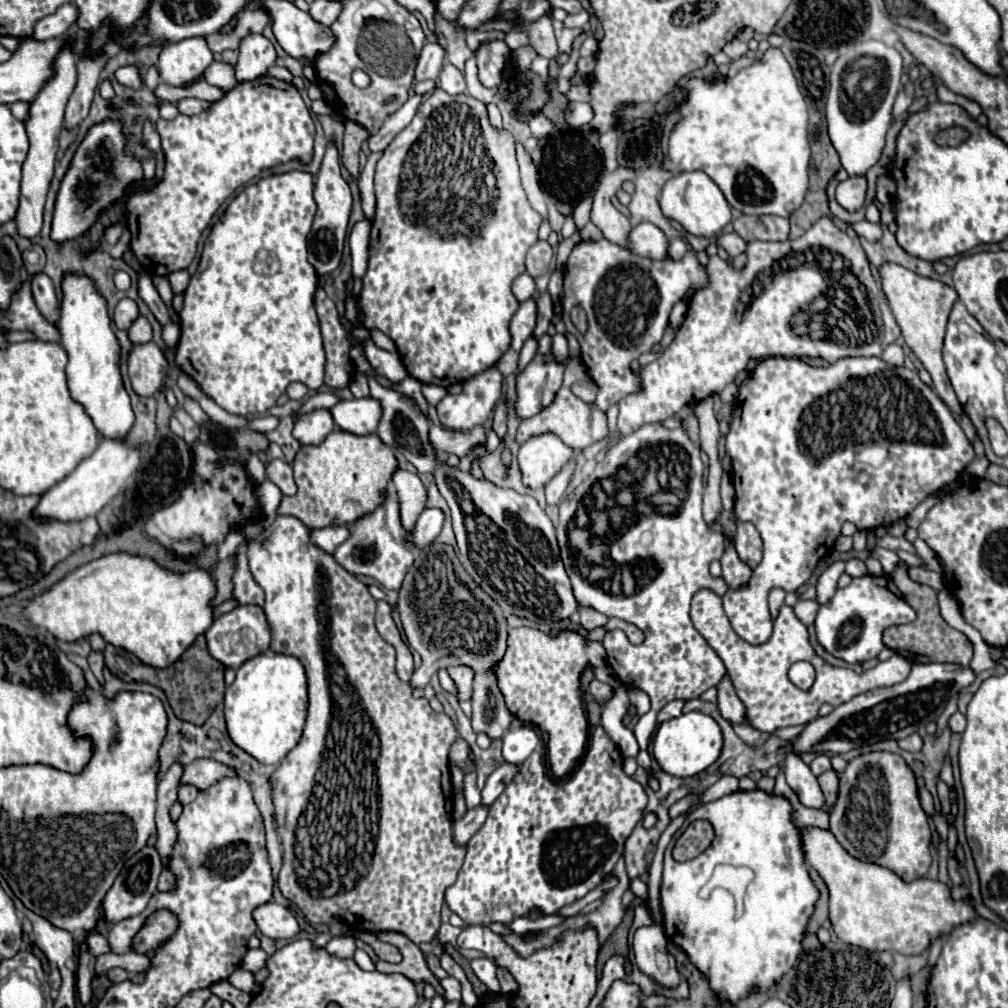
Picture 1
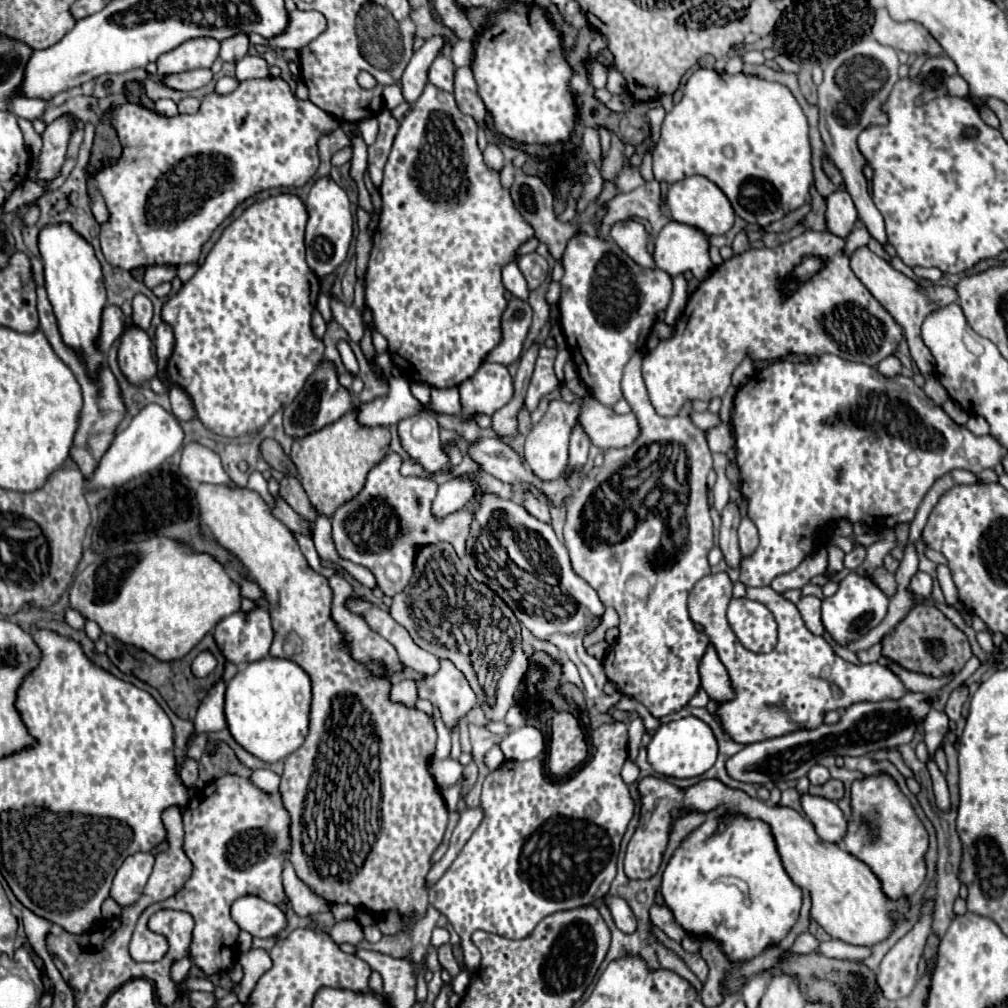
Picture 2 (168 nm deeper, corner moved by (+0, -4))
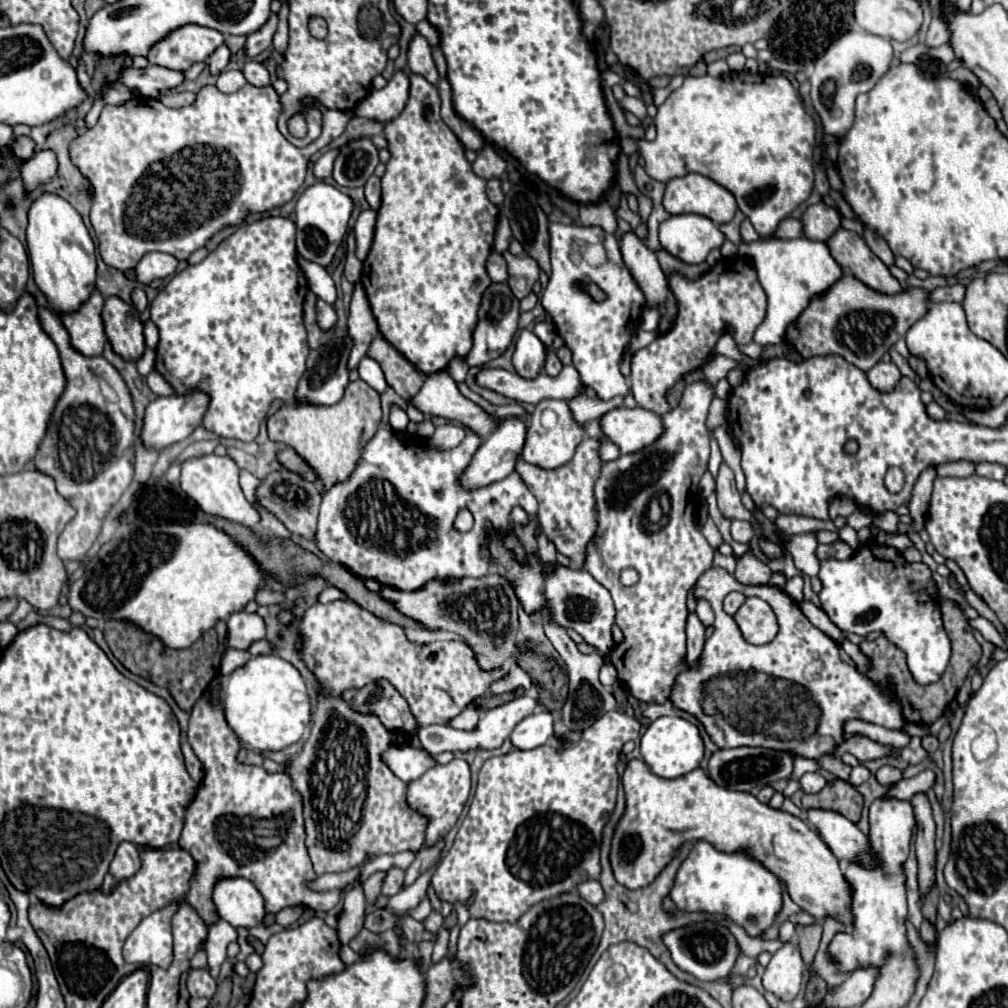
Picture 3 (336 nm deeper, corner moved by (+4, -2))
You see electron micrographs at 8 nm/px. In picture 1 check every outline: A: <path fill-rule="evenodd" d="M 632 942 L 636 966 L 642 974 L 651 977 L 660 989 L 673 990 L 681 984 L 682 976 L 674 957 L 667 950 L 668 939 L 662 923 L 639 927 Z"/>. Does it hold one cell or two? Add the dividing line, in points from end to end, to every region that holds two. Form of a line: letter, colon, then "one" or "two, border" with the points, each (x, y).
A: one

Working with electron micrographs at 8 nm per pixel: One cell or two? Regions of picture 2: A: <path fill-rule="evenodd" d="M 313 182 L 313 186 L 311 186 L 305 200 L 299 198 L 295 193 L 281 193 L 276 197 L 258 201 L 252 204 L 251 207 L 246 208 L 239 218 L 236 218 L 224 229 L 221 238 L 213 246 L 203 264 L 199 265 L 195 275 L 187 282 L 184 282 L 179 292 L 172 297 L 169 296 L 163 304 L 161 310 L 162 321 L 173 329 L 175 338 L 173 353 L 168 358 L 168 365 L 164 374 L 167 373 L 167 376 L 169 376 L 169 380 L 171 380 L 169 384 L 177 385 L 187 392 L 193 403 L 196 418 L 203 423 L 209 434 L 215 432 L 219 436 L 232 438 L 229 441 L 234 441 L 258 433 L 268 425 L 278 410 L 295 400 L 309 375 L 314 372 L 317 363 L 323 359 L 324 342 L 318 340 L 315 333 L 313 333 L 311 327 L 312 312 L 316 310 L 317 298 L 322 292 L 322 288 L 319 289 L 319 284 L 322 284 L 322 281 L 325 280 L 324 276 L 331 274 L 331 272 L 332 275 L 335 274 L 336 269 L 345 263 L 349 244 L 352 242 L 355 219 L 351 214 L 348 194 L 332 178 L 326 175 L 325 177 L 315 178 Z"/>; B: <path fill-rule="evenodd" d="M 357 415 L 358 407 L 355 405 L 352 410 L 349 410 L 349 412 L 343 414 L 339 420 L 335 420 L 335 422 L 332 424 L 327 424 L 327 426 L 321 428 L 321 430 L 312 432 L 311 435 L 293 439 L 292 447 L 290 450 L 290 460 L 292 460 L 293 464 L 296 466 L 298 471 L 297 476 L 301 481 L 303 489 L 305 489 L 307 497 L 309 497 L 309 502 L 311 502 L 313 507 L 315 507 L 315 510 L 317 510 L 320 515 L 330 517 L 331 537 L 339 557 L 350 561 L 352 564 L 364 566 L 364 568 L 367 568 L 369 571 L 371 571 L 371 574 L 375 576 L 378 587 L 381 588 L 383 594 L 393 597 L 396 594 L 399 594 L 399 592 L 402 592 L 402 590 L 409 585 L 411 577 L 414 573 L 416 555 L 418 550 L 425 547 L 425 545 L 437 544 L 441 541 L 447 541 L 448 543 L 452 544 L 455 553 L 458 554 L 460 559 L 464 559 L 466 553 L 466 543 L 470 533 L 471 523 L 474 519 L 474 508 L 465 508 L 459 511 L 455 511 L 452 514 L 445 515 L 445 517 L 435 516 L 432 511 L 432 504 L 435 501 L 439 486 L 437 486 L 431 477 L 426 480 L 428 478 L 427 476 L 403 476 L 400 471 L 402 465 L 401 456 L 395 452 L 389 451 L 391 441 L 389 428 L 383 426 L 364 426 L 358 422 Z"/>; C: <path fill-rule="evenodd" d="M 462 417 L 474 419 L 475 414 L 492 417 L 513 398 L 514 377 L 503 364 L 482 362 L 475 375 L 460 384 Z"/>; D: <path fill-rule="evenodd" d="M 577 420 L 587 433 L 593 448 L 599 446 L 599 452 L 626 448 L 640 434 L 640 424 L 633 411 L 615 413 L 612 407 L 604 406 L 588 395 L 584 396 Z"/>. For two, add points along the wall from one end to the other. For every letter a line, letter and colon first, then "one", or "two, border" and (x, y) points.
A: two, border (304, 200), (307, 215), (303, 236), (305, 260), (308, 267), (321, 281)
B: two, border (389, 452), (366, 474), (364, 483), (357, 494), (344, 502), (330, 517)
C: one
D: one

